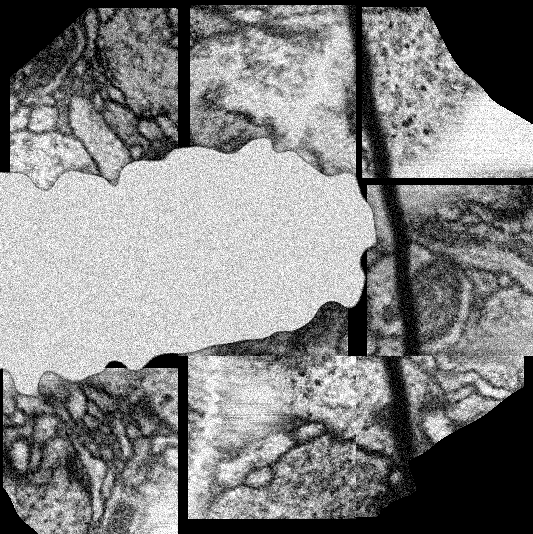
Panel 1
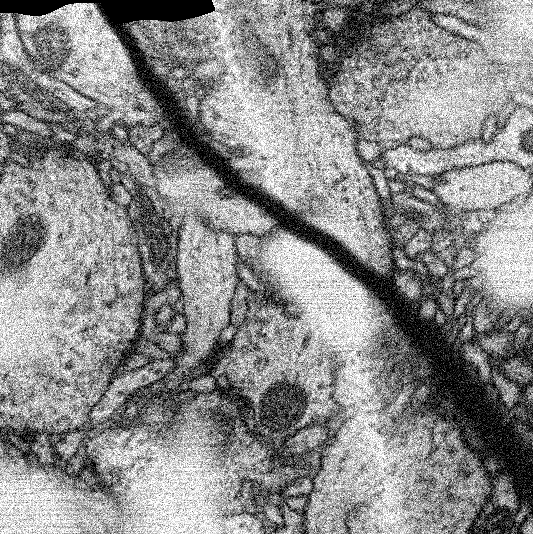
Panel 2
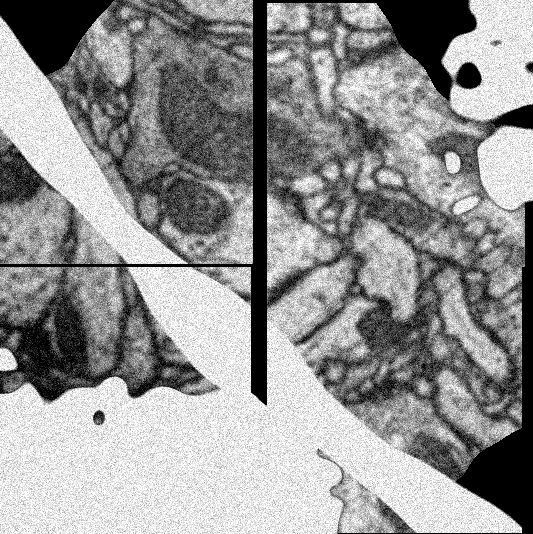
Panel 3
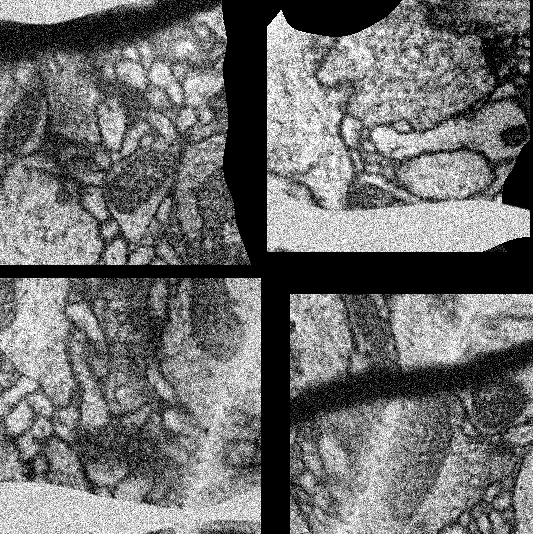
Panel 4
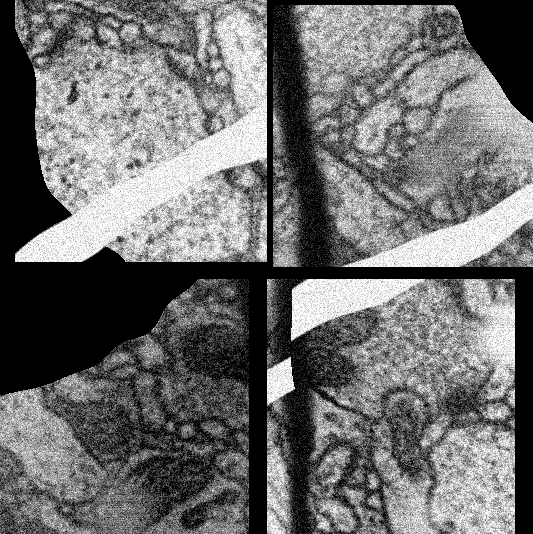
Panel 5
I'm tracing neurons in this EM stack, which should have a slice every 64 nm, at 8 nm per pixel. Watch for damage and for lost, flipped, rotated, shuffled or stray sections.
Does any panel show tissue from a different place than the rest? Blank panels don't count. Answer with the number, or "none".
none

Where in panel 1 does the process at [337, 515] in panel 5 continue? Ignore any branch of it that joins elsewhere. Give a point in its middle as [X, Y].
[151, 131]

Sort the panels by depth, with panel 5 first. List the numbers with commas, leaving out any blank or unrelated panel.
5, 1, 2, 4, 3

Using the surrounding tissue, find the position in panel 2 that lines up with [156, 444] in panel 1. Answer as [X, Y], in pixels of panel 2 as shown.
[417, 259]

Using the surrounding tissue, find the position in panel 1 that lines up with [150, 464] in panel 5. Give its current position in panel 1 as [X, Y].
[432, 338]

